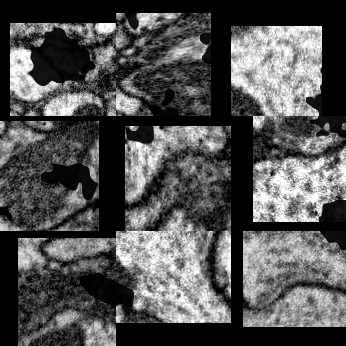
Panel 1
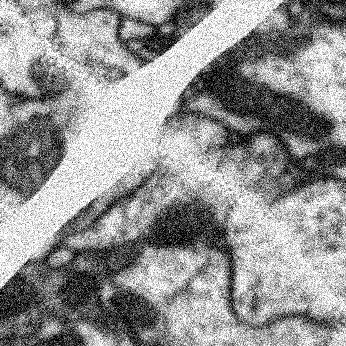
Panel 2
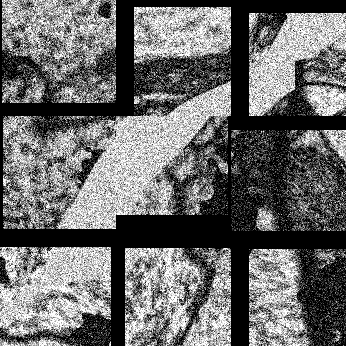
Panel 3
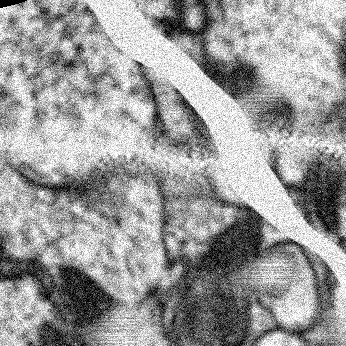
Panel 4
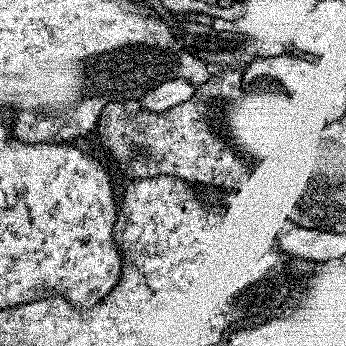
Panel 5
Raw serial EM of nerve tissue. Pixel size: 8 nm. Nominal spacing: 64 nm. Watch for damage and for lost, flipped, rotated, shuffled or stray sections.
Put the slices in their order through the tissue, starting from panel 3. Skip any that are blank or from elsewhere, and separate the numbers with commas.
3, 4, 5, 1, 2

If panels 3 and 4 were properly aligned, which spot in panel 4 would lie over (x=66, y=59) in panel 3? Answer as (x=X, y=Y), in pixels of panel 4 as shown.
(x=229, y=46)

